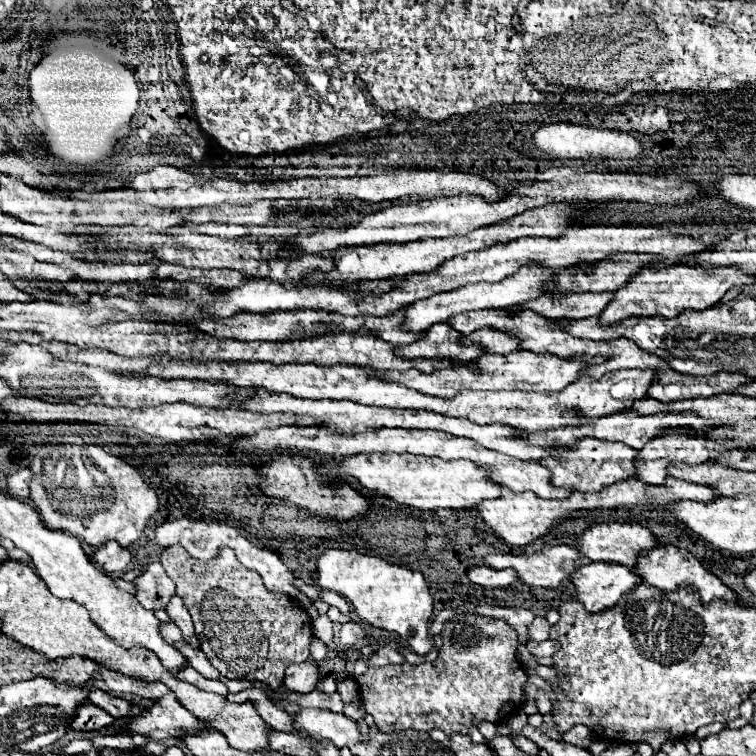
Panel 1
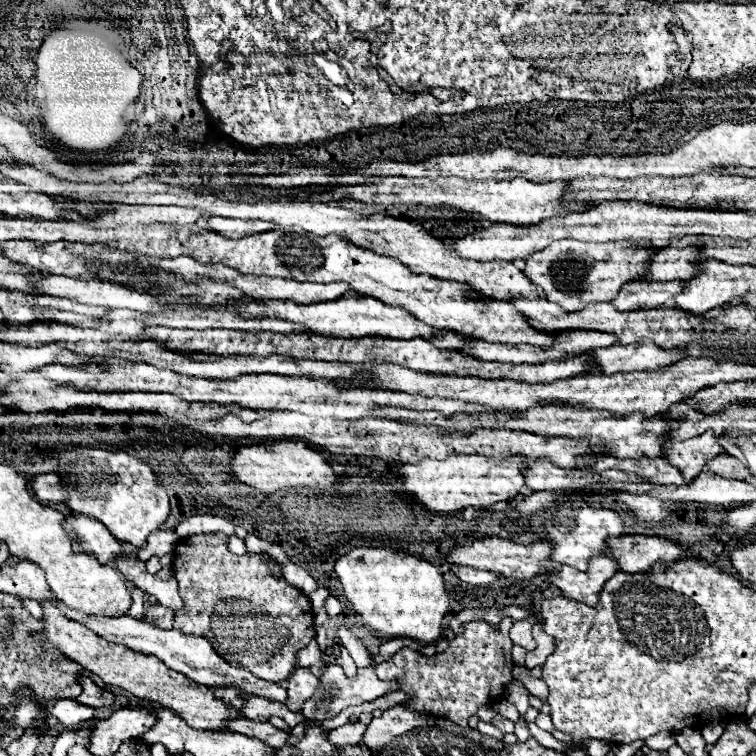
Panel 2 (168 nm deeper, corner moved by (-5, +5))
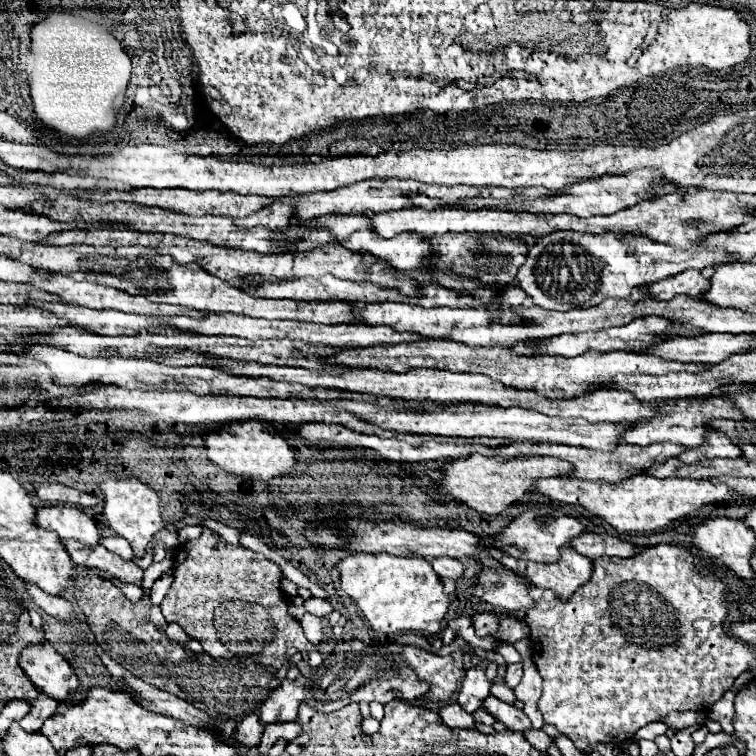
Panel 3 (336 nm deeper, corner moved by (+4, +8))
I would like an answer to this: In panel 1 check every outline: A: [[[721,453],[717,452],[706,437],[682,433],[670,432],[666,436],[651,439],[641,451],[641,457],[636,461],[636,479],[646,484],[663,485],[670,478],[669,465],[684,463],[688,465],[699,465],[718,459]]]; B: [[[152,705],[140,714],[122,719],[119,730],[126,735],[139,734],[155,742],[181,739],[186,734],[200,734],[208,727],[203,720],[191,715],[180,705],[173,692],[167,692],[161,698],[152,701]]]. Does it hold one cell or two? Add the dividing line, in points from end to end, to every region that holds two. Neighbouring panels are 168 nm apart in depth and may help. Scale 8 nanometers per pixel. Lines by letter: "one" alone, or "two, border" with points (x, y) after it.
A: one
B: one

